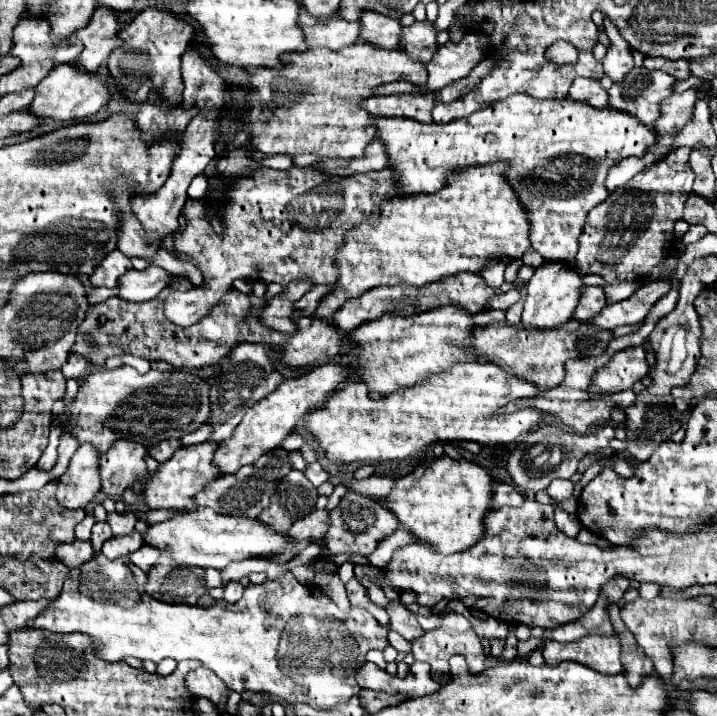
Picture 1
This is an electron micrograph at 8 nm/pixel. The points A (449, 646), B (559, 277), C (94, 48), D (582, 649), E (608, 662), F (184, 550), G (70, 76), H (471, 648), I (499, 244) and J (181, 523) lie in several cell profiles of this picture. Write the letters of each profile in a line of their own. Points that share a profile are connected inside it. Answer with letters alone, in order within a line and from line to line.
A H
B
C
D E
F J
G
I

